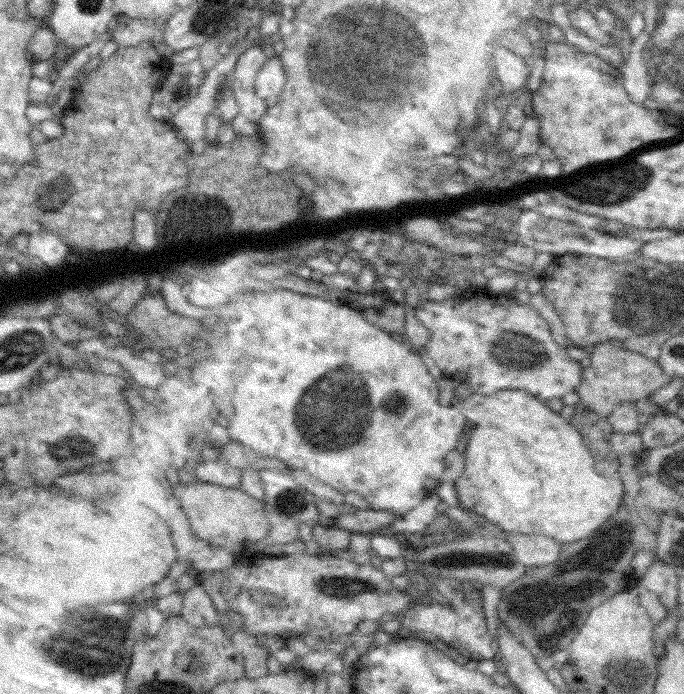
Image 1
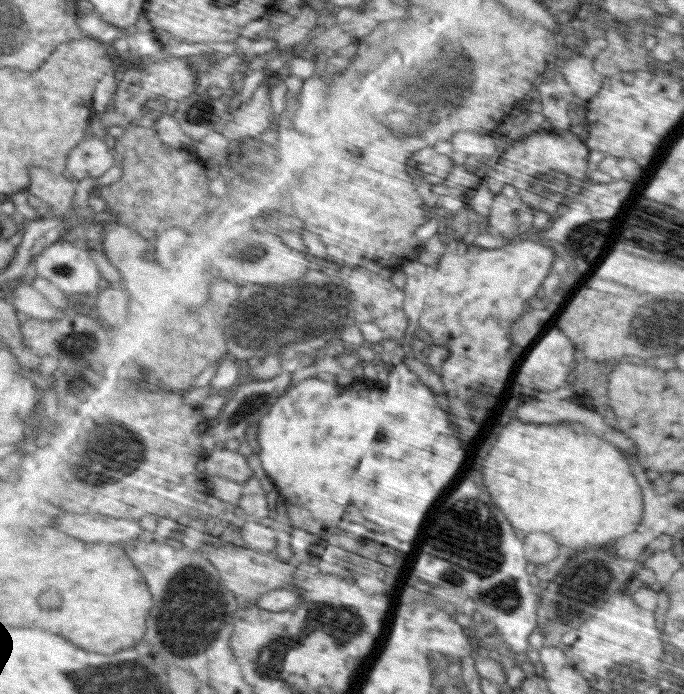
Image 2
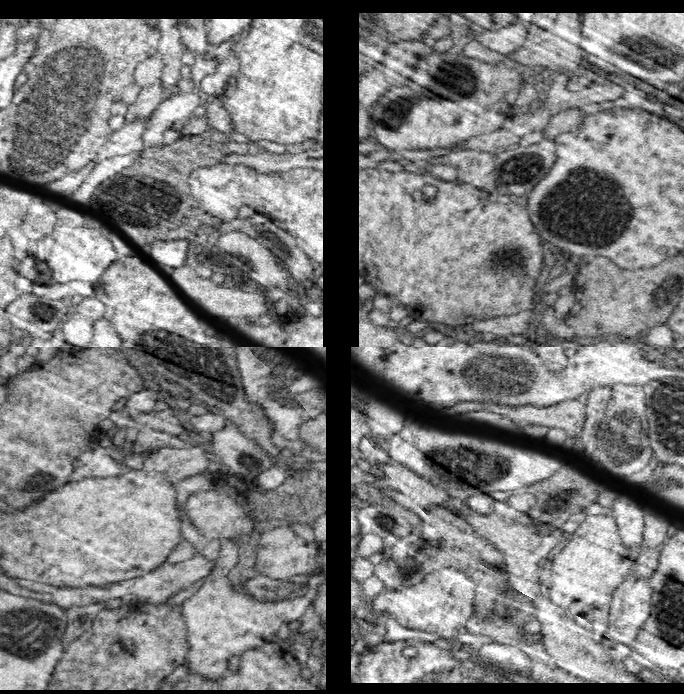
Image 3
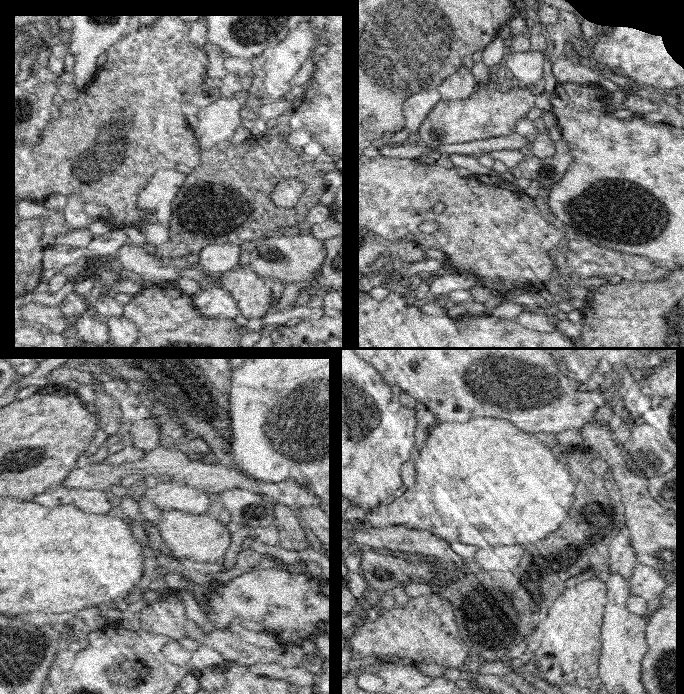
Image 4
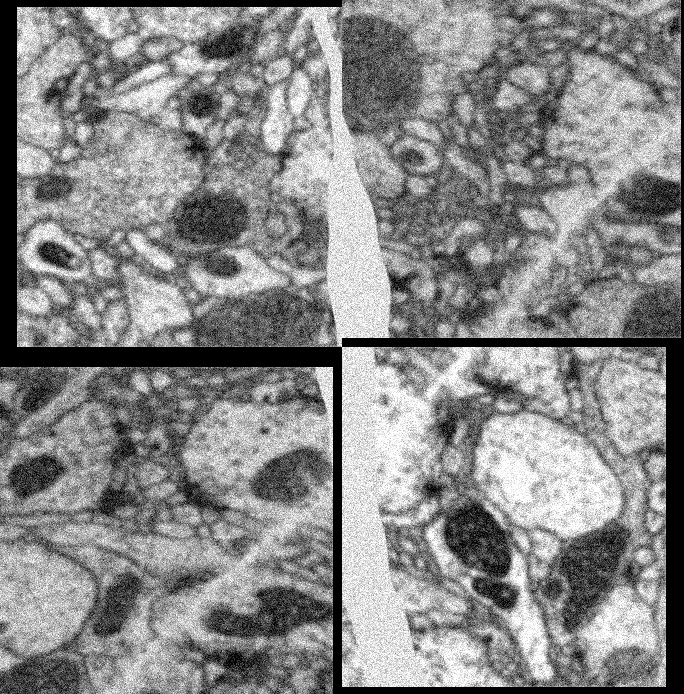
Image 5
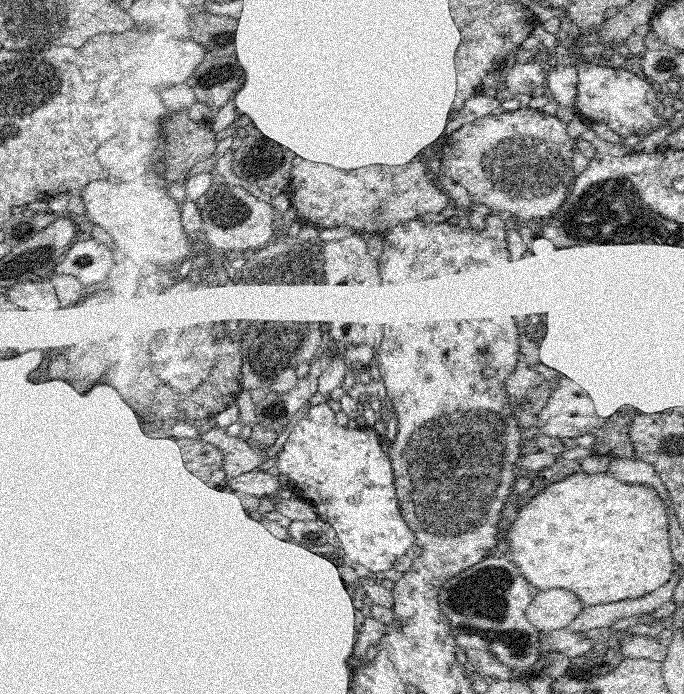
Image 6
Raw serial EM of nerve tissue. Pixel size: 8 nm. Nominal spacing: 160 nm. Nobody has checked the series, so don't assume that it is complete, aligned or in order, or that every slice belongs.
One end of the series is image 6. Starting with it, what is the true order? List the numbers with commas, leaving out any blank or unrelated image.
6, 2, 5, 1, 4, 3

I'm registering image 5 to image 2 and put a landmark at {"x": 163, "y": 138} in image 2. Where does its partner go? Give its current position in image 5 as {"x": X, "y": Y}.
{"x": 163, "y": 135}

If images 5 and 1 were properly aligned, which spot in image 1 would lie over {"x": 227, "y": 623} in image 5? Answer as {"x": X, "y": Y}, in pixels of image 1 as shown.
{"x": 269, "y": 632}

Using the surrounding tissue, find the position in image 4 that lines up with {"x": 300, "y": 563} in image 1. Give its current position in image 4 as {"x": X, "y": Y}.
{"x": 273, "y": 591}

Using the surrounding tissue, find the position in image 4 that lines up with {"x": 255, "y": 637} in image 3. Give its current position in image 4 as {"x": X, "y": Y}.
{"x": 232, "y": 658}

